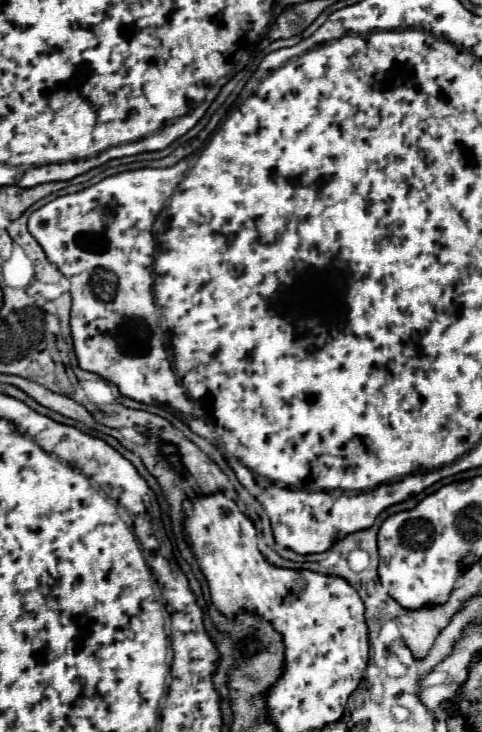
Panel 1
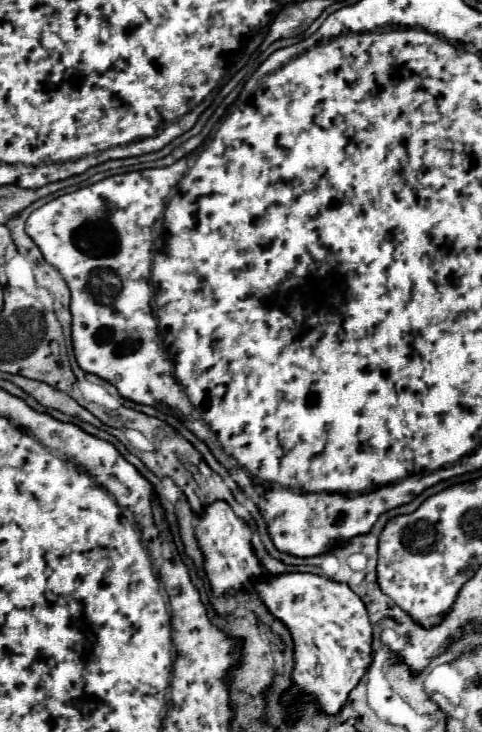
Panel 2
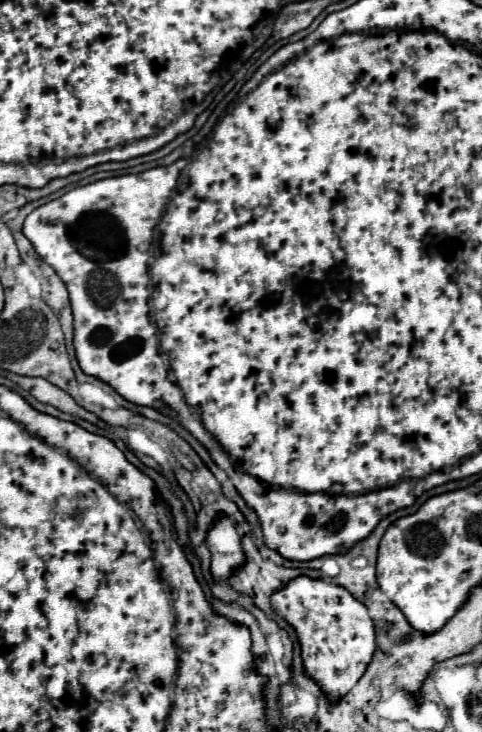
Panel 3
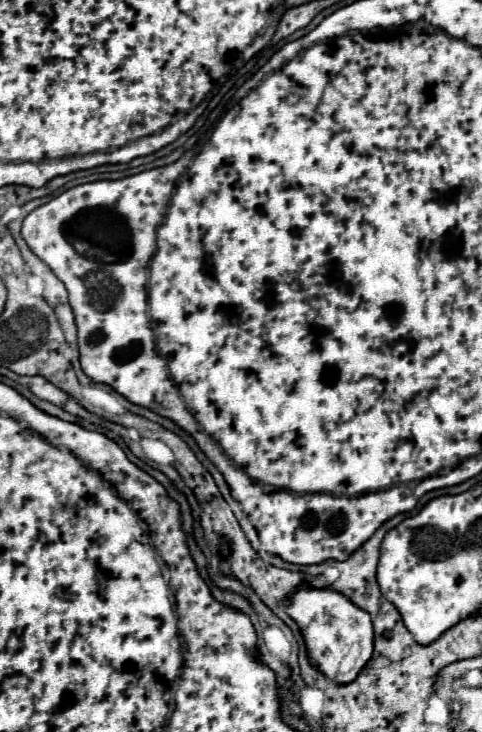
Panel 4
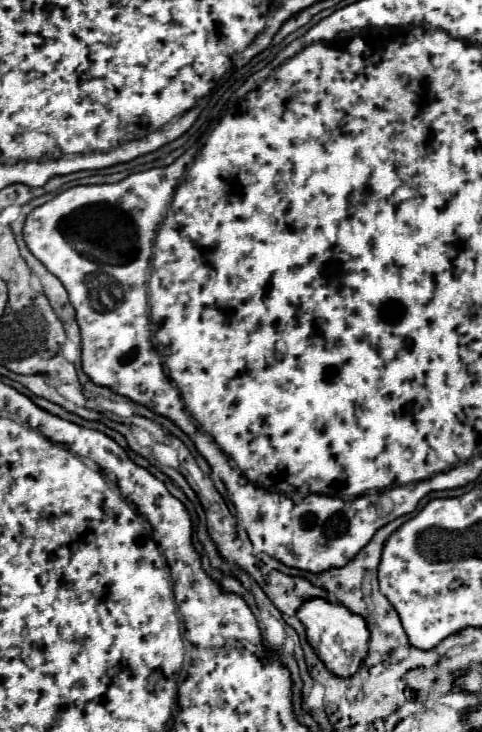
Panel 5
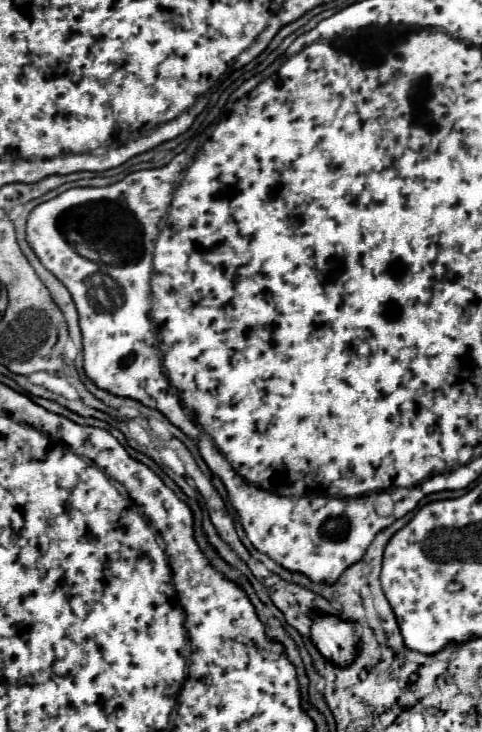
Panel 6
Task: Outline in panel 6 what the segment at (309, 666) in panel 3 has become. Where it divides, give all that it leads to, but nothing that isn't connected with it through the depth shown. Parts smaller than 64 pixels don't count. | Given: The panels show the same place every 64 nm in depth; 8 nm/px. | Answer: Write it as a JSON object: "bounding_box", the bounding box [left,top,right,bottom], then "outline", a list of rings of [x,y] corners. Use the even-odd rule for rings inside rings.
{"bounding_box":[310,616,358,666],"outline":[[[318,616],[310,634],[320,654],[338,666],[350,664],[358,654],[356,624],[346,622],[340,616]]]}

